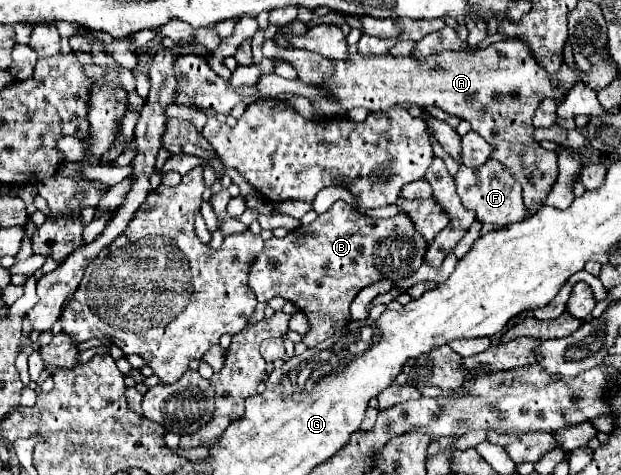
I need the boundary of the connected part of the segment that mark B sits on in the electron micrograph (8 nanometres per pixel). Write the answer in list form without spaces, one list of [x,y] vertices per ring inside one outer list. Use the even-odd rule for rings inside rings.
[[[337,200],[309,226],[299,226],[285,238],[267,240],[249,270],[249,288],[259,303],[275,296],[293,302],[309,318],[310,330],[302,342],[311,349],[349,324],[349,306],[359,290],[381,278],[399,282],[413,276],[423,266],[425,252],[427,242],[415,232],[407,214],[387,220],[367,218]]]

